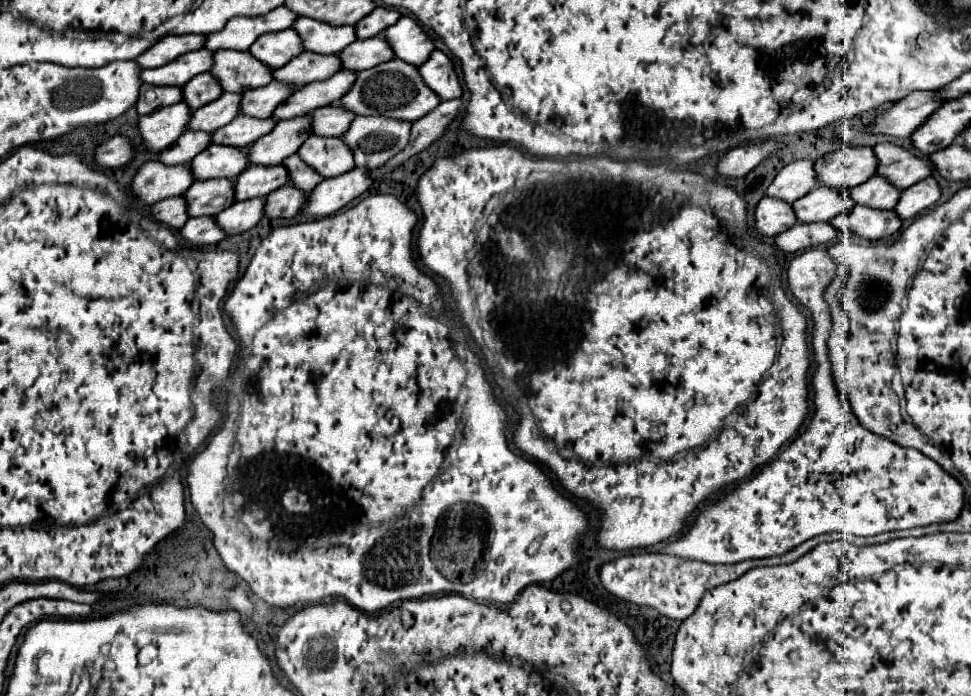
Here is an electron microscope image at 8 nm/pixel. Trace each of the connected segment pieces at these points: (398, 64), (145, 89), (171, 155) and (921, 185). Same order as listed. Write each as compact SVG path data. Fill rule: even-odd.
M393 59L393 61L387 61L373 69L359 71L351 93L347 93L347 97L339 99L337 103L345 105L347 109L351 109L357 115L383 115L383 117L395 117L395 119L413 123L421 117L425 117L427 113L431 113L441 103L441 99L435 91L431 91L425 85L425 81L419 73L419 67L409 65L401 59Z
M143 85L137 101L139 115L147 115L159 107L175 105L183 101L183 89L181 87L155 87L155 85Z
M187 131L175 145L169 145L165 151L161 151L159 161L167 165L189 165L197 153L207 149L211 145L211 133L205 131Z
M927 177L923 181L911 185L911 189L903 191L901 201L897 203L895 211L903 219L913 219L917 213L923 213L925 209L935 205L939 201L939 197L941 197L939 183L935 181L935 177Z

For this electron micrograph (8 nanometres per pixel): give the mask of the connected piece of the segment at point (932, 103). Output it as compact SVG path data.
M915 91L879 115L873 131L895 137L911 137L911 133L915 133L941 105L943 99L939 91Z

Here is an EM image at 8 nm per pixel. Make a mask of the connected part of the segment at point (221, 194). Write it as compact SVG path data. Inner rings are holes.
M207 179L195 181L183 193L189 215L219 215L223 209L235 203L235 181L233 179Z

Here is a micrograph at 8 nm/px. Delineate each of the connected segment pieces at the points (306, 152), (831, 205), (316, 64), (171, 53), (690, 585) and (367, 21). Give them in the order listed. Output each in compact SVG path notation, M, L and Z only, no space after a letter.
M311 135L297 153L323 177L335 177L355 167L353 153L341 137Z
M819 185L817 189L809 191L805 197L793 203L795 215L803 223L813 223L813 221L831 221L831 215L841 215L849 213L855 207L855 203L845 197L837 189L825 189Z
M305 51L293 61L289 61L285 67L279 67L273 71L273 79L281 83L293 83L297 87L303 87L313 81L323 81L335 75L343 69L343 63L339 55L319 55L313 51Z
M167 35L161 41L157 41L151 49L147 49L141 57L137 57L137 63L143 69L155 69L161 65L167 65L175 61L175 57L181 57L183 53L189 53L193 49L205 47L205 35Z
M825 533L819 537L813 537L809 541L805 541L803 545L791 549L789 553L783 553L779 557L767 557L767 559L751 559L751 561L739 561L735 565L711 565L705 561L691 561L691 559L681 559L675 555L665 555L665 553L635 553L635 555L623 555L611 563L605 563L601 567L601 583L603 587L637 605L649 605L655 607L661 615L669 617L669 619L687 619L699 605L703 593L707 589L719 587L723 583L729 583L733 579L739 579L745 571L753 569L753 567L763 567L763 565L783 565L783 563L793 563L797 561L801 555L805 555L807 551L811 551L815 545L823 543L823 541L847 541L851 539L851 535L847 533Z
M377 7L375 11L371 11L371 15L363 17L363 21L359 21L355 25L357 33L359 33L359 39L381 35L385 29L389 29L391 25L395 25L399 21L399 17L401 17L401 13L397 9Z

